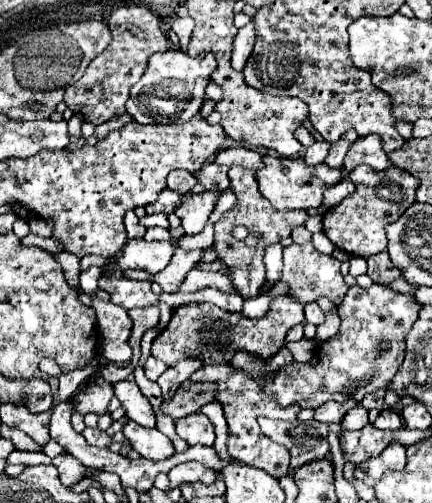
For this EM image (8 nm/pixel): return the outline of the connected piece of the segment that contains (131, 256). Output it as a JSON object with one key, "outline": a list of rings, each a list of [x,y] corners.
{"outline":[[[128,240],[124,244],[124,256],[116,262],[110,262],[114,268],[128,270],[128,268],[142,268],[148,274],[156,274],[168,266],[168,262],[174,256],[172,242],[146,242],[140,240]]]}

